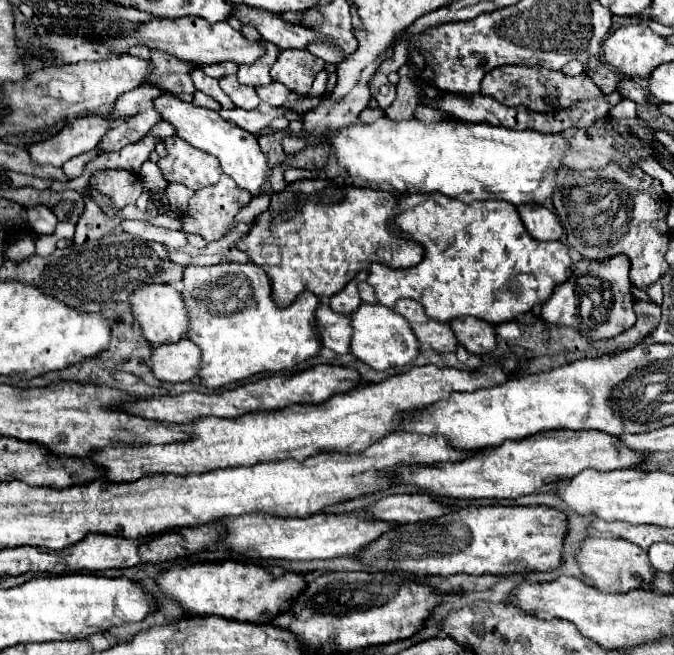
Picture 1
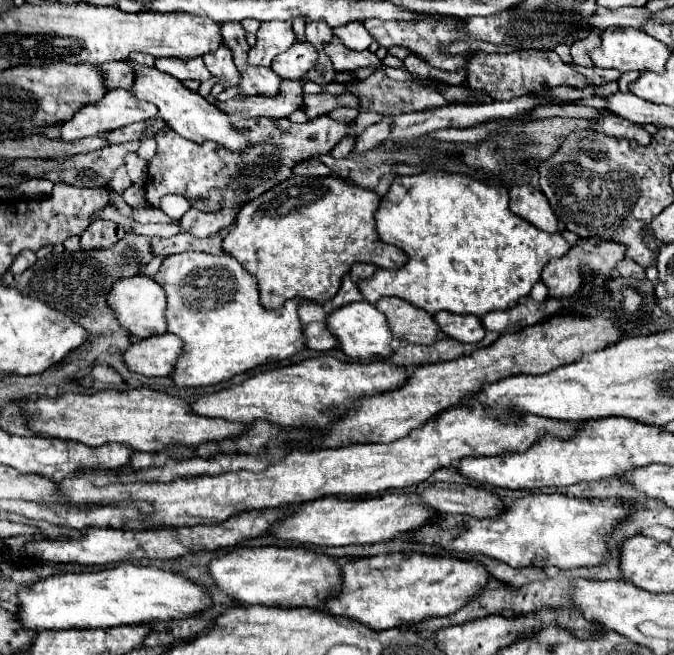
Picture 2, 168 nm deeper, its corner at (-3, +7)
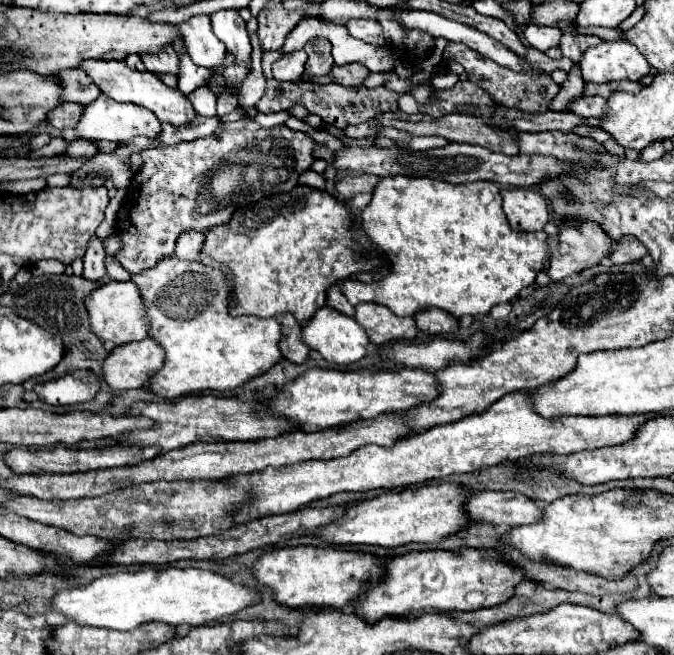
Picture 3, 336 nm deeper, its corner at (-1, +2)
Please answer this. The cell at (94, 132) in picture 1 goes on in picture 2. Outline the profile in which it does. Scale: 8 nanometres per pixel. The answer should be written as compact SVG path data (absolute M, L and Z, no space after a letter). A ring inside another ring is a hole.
M113 89L111 93L107 93L107 97L103 97L103 101L97 101L95 105L85 105L83 109L79 109L79 113L75 113L75 117L67 123L61 125L61 141L75 141L75 139L83 139L83 137L93 137L95 133L103 133L103 131L113 131L119 127L125 127L129 123L137 123L149 117L155 117L157 109L155 105L137 99L131 91L127 89Z

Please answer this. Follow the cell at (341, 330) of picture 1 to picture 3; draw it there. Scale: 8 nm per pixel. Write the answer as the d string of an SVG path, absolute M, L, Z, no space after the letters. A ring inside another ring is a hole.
M285 314L281 318L281 332L279 348L283 358L293 364L303 364L309 358L309 348L301 342L301 324L291 314Z

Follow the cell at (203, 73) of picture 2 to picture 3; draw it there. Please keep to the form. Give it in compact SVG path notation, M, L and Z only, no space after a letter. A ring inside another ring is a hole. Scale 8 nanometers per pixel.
M163 46L155 54L141 54L141 60L143 60L143 64L145 64L145 68L149 72L171 72L171 74L177 74L177 70L179 70L177 54L175 54L175 50L171 46Z

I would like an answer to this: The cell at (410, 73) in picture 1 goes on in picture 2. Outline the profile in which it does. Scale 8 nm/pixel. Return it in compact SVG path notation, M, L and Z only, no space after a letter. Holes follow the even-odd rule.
M359 113L357 119L355 119L355 121L357 121L357 129L363 131L363 129L367 129L369 125L381 121L381 117L383 117L383 115L379 115L379 113Z

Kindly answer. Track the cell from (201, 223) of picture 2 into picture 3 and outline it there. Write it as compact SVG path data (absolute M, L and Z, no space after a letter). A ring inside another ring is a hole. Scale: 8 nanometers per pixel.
M189 230L189 232L181 234L177 240L177 246L175 246L175 256L179 260L197 260L199 250L201 250L201 240L203 240L203 232Z

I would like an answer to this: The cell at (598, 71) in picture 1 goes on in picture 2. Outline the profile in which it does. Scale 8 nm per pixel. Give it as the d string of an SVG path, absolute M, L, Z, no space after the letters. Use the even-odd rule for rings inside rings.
M593 33L591 37L587 37L583 41L575 41L575 45L571 45L573 63L581 65L581 67L595 67L595 63L591 61L591 53L599 45L601 45L601 37L597 33Z

